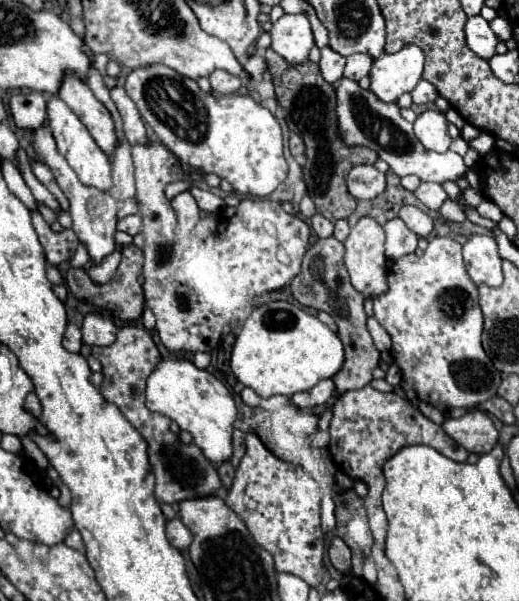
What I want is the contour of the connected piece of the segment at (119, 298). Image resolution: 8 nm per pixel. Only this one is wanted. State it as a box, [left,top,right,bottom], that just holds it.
[65,243,143,321]

